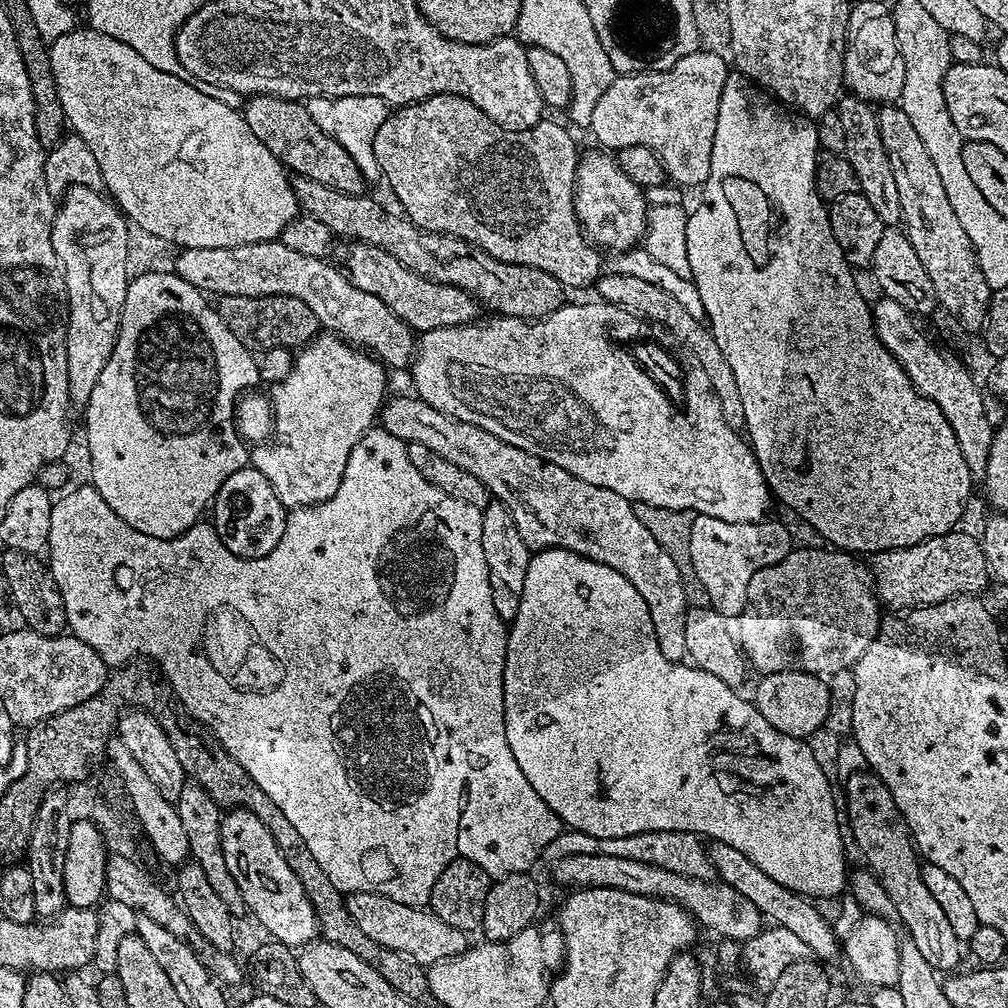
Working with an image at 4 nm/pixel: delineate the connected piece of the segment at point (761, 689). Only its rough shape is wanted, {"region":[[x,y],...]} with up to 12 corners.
{"region":[[765,672],[756,709],[782,734],[812,738],[828,720],[819,675]]}

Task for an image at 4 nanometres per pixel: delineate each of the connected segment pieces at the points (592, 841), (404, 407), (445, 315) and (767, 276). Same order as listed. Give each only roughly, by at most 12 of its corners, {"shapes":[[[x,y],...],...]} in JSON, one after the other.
{"shapes":[[[561,830],[543,859],[634,858],[710,880],[716,870],[695,832],[658,830],[594,838]],[[415,394],[379,427],[474,474],[530,550],[582,554],[642,594],[686,650],[678,566],[614,490]],[[378,246],[344,252],[352,284],[416,334],[470,324],[469,292],[402,266]],[[739,71],[686,254],[773,497],[833,549],[974,478]]]}

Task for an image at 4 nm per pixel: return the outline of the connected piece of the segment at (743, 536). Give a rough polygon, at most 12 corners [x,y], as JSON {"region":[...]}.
{"region":[[699,514],[690,562],[718,614],[794,547],[784,524]]}

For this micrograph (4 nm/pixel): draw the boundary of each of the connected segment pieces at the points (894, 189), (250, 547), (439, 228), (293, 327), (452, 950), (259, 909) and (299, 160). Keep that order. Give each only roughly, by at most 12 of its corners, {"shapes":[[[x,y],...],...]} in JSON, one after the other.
{"shapes":[[[841,95],[842,154],[885,226],[902,221],[877,111]],[[245,466],[211,512],[226,550],[270,554],[286,509],[266,474]],[[438,94],[374,134],[417,228],[595,285],[576,140]],[[222,296],[222,322],[253,353],[299,349],[314,310],[289,296]],[[373,892],[346,903],[378,946],[427,966],[470,946],[427,907]],[[244,809],[220,822],[245,909],[271,939],[319,937],[316,911],[266,826]],[[243,101],[250,134],[289,173],[365,195],[354,158],[307,103]]]}

